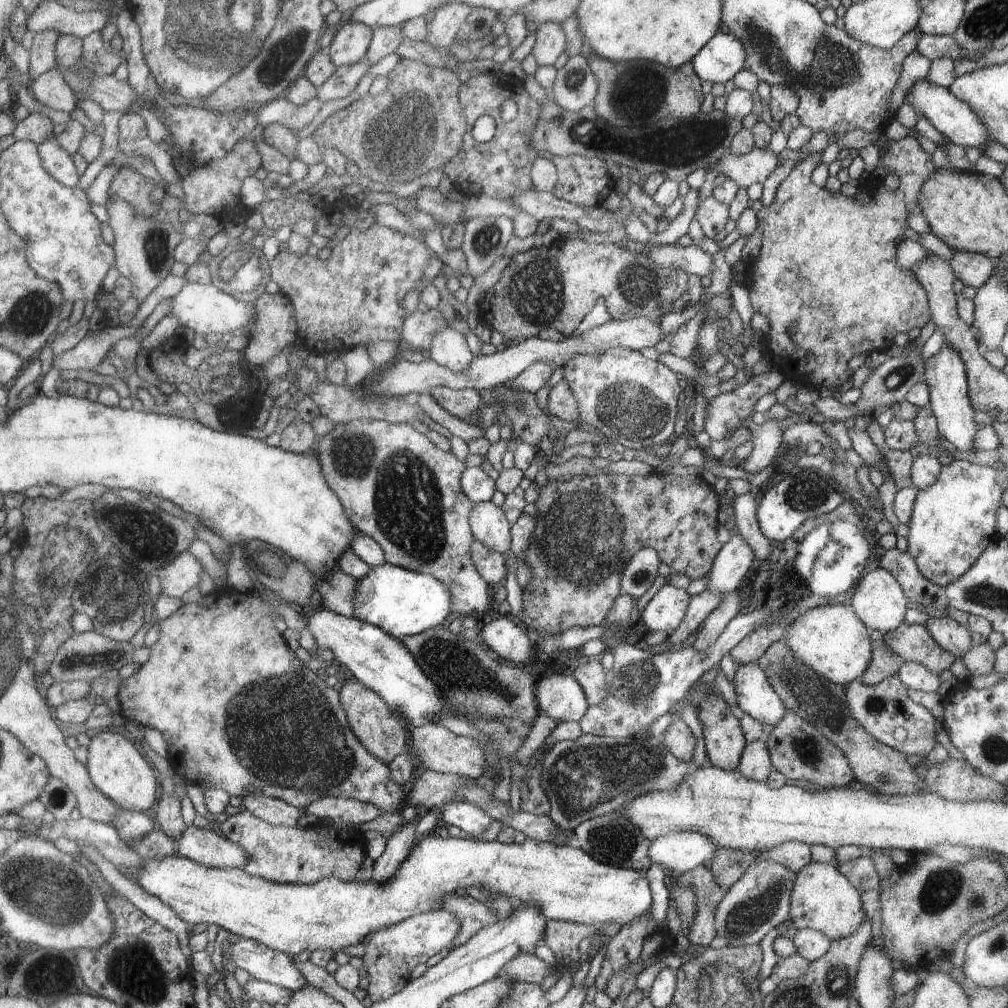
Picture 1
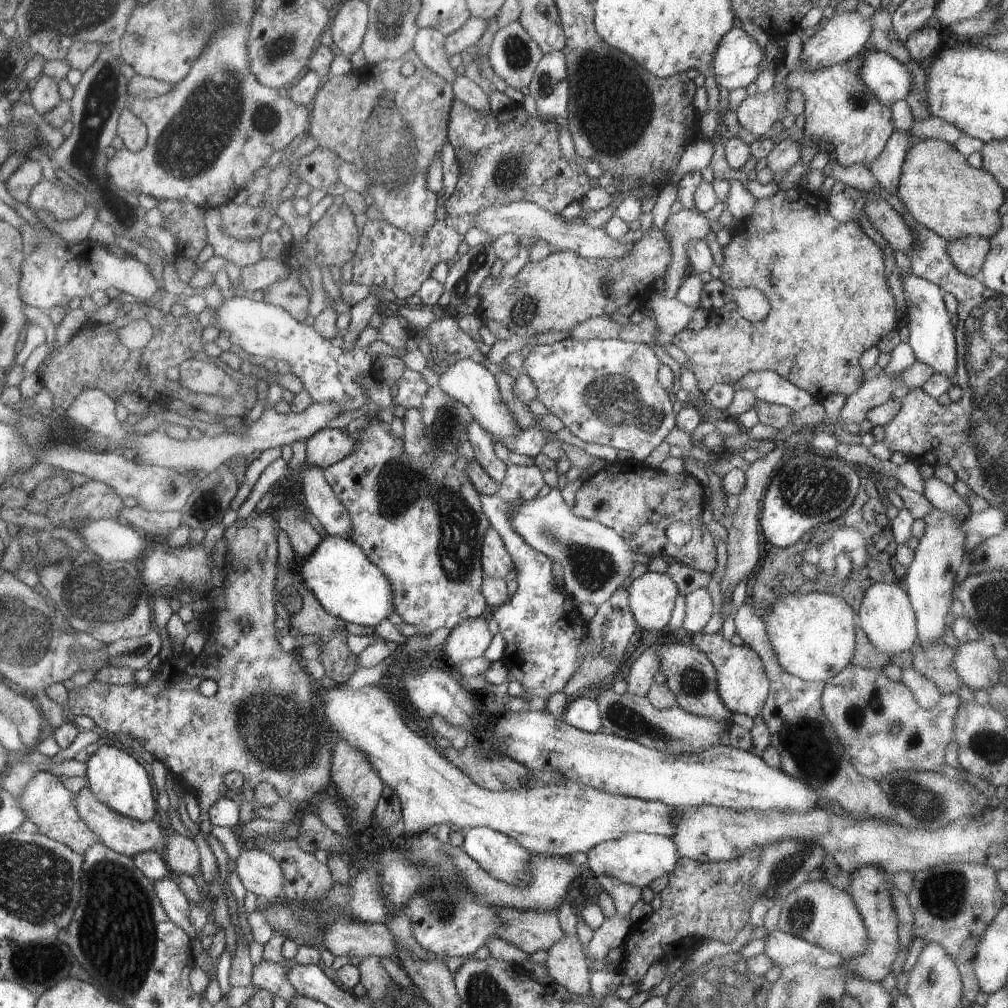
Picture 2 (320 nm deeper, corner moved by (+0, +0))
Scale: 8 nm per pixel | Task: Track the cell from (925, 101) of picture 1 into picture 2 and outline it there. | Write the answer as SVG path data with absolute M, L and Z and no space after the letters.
M864 48L861 52L863 63L857 73L868 92L886 108L905 99L912 86L912 75L906 65L882 50Z

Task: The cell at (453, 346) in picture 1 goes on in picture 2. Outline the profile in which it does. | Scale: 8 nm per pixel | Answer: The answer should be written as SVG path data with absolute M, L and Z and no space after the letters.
M472 359L458 361L448 370L440 371L439 385L448 396L465 404L472 413L473 420L486 429L486 432L489 432L494 439L507 439L518 431L522 431L502 398L496 377L484 365L474 362Z

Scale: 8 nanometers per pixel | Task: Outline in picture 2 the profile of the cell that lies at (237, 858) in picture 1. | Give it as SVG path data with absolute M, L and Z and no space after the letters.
M256 846L242 850L236 870L247 891L268 901L282 897L287 878L280 863L270 853Z

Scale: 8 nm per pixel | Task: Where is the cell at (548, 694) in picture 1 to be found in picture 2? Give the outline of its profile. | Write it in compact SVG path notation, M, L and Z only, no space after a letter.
M580 696L568 701L562 720L587 733L598 733L603 726L603 715L597 700Z

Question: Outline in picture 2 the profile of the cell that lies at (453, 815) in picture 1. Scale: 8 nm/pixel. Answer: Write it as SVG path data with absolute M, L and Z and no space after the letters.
M474 827L464 832L463 851L467 851L480 866L495 879L512 886L525 887L531 882L532 853L525 849L510 835L489 829L488 827Z

